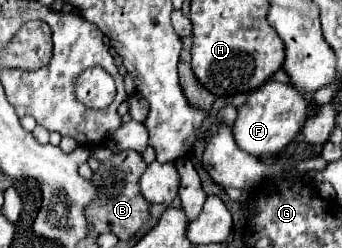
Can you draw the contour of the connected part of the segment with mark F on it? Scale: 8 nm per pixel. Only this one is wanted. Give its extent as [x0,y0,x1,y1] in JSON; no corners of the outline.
[232,80,308,156]

